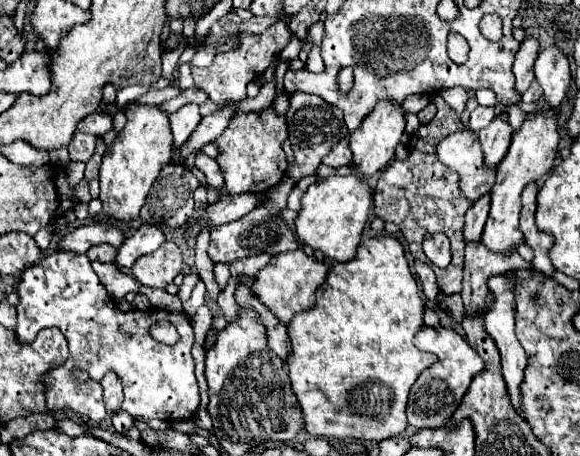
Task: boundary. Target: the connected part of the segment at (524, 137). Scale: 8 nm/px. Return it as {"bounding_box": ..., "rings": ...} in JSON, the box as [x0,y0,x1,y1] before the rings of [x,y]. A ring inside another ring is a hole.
{"bounding_box":[483,110,561,254],"rings":[[[543,110],[535,118],[525,118],[521,128],[513,132],[511,146],[505,158],[497,166],[497,180],[491,188],[491,212],[483,230],[483,242],[489,250],[507,254],[515,250],[523,242],[523,234],[519,230],[519,212],[521,212],[521,192],[529,182],[541,180],[547,172],[551,172],[557,158],[557,144],[561,140],[561,128],[557,124],[557,110]]]}

